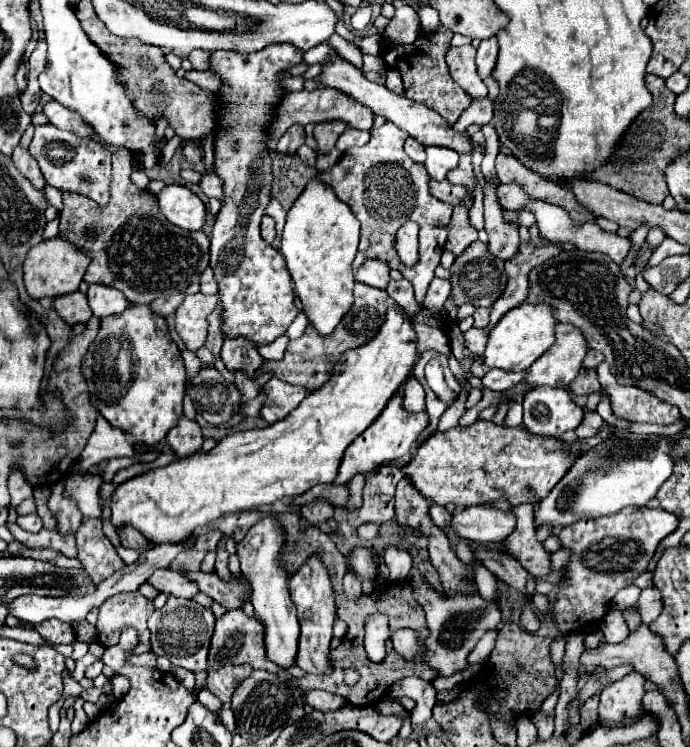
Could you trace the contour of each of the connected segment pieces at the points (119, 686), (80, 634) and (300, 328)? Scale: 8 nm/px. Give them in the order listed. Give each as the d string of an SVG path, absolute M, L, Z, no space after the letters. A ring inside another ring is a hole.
M121 675L113 676L110 682L112 685L113 694L116 699L123 698L130 688L128 679Z
M79 621L79 623L75 625L75 635L77 635L77 641L93 643L95 637L97 637L97 627L95 627L95 625L89 625L87 621Z
M299 311L299 315L293 319L293 325L287 329L287 335L289 335L289 339L295 339L295 337L303 335L303 331L305 331L305 325L307 325L305 311Z

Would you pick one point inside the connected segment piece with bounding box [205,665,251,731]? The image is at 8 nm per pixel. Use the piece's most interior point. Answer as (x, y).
(222, 683)

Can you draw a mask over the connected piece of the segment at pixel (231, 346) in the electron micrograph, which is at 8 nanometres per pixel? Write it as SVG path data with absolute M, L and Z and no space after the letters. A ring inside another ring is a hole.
M235 337L235 339L225 339L223 349L221 349L221 359L227 365L227 369L243 369L247 375L255 375L259 365L263 363L263 357L255 349L255 343L247 337Z

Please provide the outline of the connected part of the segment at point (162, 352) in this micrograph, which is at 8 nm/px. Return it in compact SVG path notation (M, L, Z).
M129 303L121 315L101 319L101 331L83 361L83 375L91 389L91 405L95 405L113 427L133 433L135 445L151 447L167 435L167 445L177 457L191 455L203 445L201 425L181 415L185 395L181 351L177 343L171 341L165 317L153 313L149 305Z

